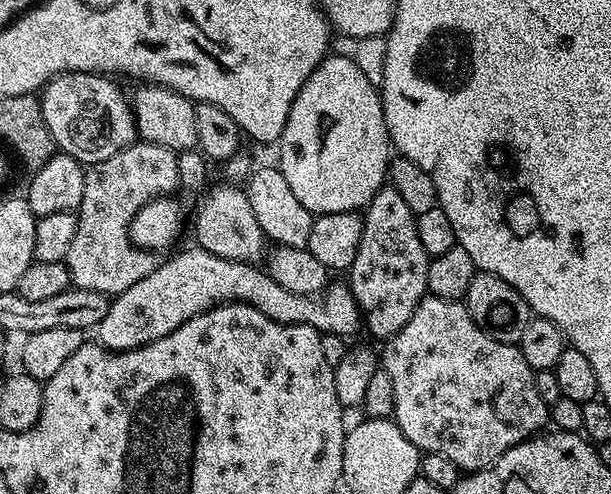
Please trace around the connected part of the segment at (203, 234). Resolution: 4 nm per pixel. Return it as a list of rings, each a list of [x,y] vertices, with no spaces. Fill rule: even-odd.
[[[227,181],[221,182],[221,187],[216,187],[200,203],[200,212],[196,215],[196,239],[203,251],[214,253],[214,257],[226,257],[230,261],[243,263],[256,263],[265,254],[266,240],[258,220],[254,218],[254,209],[250,209],[248,192],[243,186],[233,185]]]

